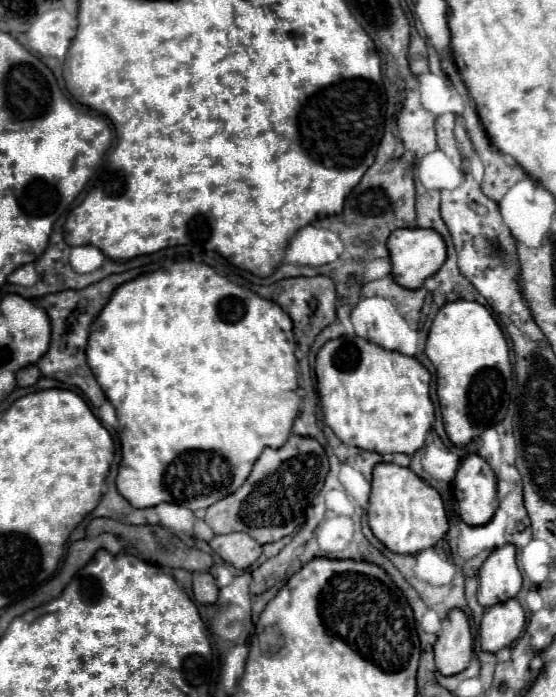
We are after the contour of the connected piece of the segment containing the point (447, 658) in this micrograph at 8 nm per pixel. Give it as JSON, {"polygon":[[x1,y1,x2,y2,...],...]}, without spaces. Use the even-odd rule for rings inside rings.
{"polygon":[[453,608,443,620,443,632,435,642,435,666,443,676,453,676,469,666,473,638,467,616]]}

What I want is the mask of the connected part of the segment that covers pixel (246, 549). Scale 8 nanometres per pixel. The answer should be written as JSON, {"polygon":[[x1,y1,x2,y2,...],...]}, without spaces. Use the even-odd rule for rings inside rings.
{"polygon":[[245,532,213,536,209,546,215,554,219,554,227,564,235,566,237,570,249,568,261,556,261,546]]}

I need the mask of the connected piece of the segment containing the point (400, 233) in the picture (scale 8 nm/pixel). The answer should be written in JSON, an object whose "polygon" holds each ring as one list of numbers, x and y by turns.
{"polygon":[[429,228,395,230,387,240,387,250,389,250,389,260,391,260,391,276,399,286,403,286,407,290,421,288,423,282,441,268,441,264,445,262,445,256,447,256,443,238,437,236,437,232,429,232]]}

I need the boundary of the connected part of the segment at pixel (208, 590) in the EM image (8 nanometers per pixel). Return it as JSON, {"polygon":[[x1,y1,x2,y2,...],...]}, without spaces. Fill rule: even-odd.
{"polygon":[[199,572,193,576,193,596,199,604,213,604,217,602,217,584,209,572]]}

